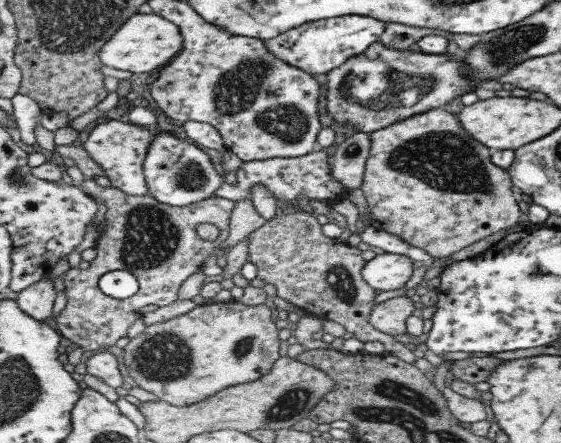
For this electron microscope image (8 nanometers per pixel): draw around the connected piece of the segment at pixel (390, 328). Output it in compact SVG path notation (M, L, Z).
M406 295L394 297L385 302L376 303L368 316L368 321L378 331L396 336L406 333L406 318L414 310L416 308L410 297L406 297Z

